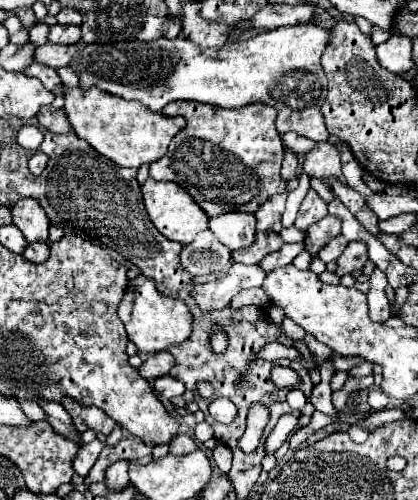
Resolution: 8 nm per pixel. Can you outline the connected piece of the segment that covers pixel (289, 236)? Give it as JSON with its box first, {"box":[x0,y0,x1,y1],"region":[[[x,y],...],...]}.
{"box":[280,225,304,243],"region":[[[294,225],[289,228],[283,228],[280,232],[284,243],[297,243],[304,241],[304,233],[298,230]]]}

